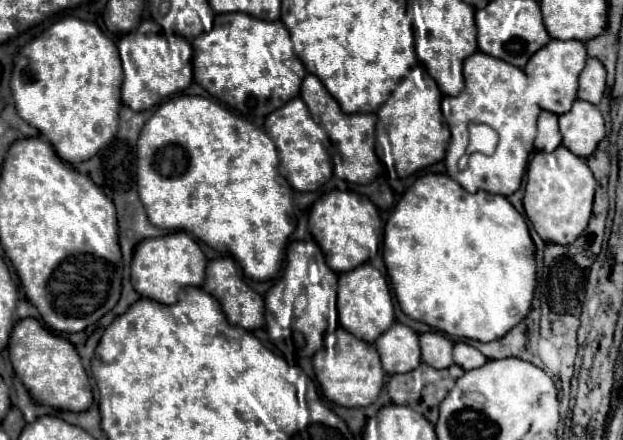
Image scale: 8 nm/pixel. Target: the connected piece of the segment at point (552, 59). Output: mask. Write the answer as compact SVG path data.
M551 40L547 46L537 50L533 58L529 58L523 70L531 78L531 84L539 94L539 106L543 110L553 114L565 114L571 110L573 102L577 100L577 78L579 72L585 68L585 62L587 50L583 42L557 42L557 40Z

